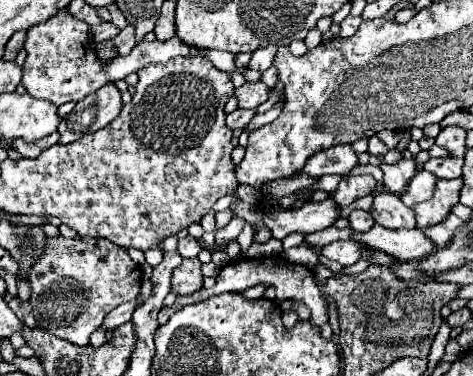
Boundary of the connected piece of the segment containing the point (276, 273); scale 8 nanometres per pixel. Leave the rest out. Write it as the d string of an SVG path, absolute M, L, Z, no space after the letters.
M269 257L269 259L241 259L241 261L237 261L237 263L231 263L231 265L227 265L227 267L223 267L221 269L221 273L217 275L217 281L215 281L215 285L211 287L211 289L205 289L205 287L201 287L199 291L195 291L193 295L179 295L177 297L177 301L171 305L171 307L163 307L161 311L159 311L159 323L163 325L163 323L167 323L169 321L169 317L173 315L173 313L177 313L179 309L183 309L185 305L193 305L193 303L199 303L199 301L205 301L205 299L209 299L209 297L213 297L213 295L219 295L219 293L225 293L225 291L233 291L233 293L241 293L241 291L245 291L245 289L249 289L249 287L253 287L253 285L257 285L257 283L263 283L263 285L275 285L275 289L277 289L277 301L285 301L285 299L295 299L295 301L301 301L301 303L305 303L307 307L309 307L309 311L311 311L311 325L315 325L315 327L323 327L325 323L327 323L327 301L325 301L325 297L321 295L321 289L319 289L319 285L317 285L317 281L315 281L315 277L313 277L313 271L309 269L309 267L305 267L305 265L295 265L295 263L289 263L289 261L285 261L285 259L281 259L281 257Z

